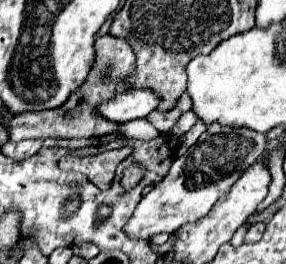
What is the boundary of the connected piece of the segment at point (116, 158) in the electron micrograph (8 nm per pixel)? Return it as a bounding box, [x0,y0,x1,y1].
[58,148,130,190]

